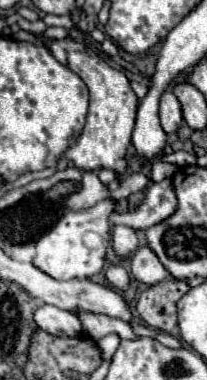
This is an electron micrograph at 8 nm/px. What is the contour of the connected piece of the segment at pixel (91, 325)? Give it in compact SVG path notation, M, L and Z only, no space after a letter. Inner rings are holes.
M75 312L83 324L83 332L93 338L93 340L101 340L103 336L115 332L121 338L135 338L131 326L125 320L119 318L111 318L105 314L97 314L97 312Z

